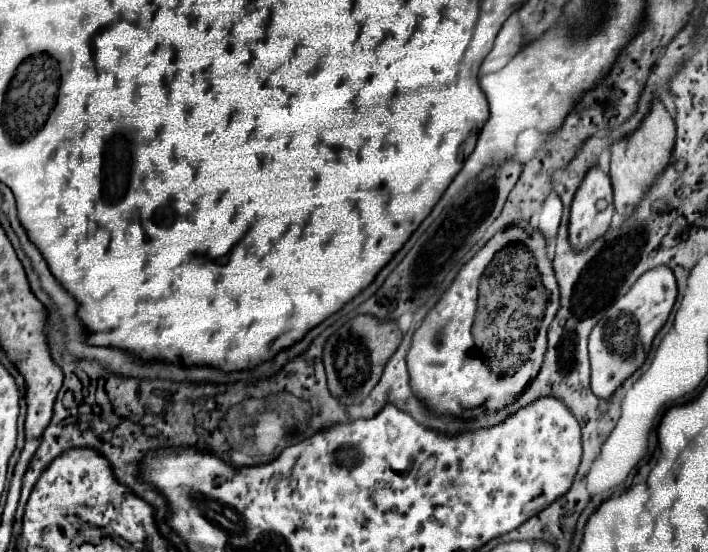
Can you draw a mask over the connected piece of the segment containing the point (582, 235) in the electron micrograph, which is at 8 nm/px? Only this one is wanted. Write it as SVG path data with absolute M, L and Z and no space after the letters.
M594 166L584 182L580 184L574 202L572 202L572 212L570 212L570 244L576 252L582 252L584 248L588 248L588 244L592 244L592 240L598 240L600 236L604 236L604 232L608 232L610 228L610 220L614 214L614 204L612 204L612 186L610 186L610 178L598 168Z

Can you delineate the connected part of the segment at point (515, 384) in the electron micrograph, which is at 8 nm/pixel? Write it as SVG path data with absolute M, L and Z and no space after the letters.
M516 222L504 232L498 232L466 266L462 266L452 286L444 292L440 302L424 318L422 326L414 332L410 352L406 356L412 392L416 392L416 396L420 396L420 400L424 400L428 408L432 408L432 412L440 412L440 416L468 418L468 410L474 410L474 408L486 408L486 412L502 410L512 402L516 402L516 398L538 376L542 368L542 360L546 352L546 328L550 322L542 322L528 362L514 376L504 376L504 378L494 378L490 374L490 368L482 364L482 358L474 354L474 340L470 334L476 306L478 306L478 282L486 266L496 256L496 252L500 252L502 248L514 242L518 244L528 242L526 248L532 252L534 260L550 260L544 236L538 230L534 230L530 236L528 228L530 228L528 222Z

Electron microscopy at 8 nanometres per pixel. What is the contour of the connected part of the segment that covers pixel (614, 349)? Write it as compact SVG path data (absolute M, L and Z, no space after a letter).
M660 266L640 276L630 292L620 296L616 304L606 310L606 316L592 330L588 344L592 364L592 392L596 396L608 400L644 364L652 348L652 340L672 312L676 296L678 288L672 270Z

